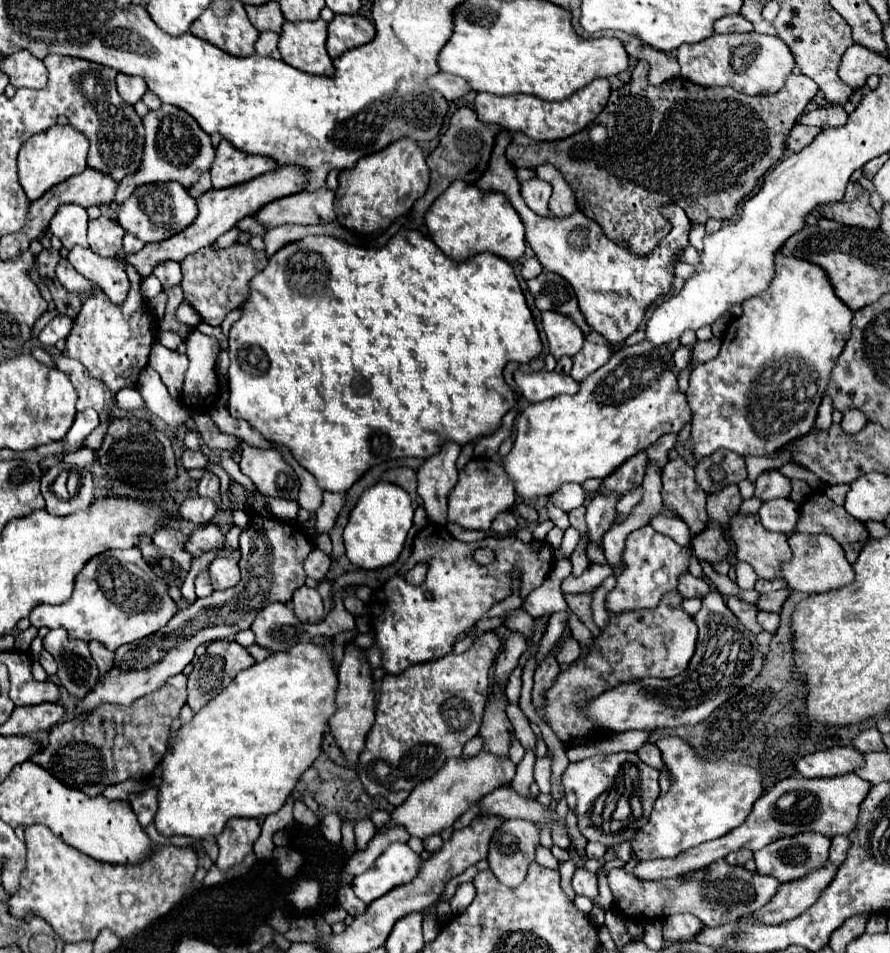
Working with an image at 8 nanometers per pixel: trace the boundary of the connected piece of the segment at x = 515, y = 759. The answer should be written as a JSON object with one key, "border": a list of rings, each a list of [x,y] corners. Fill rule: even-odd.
{"border":[[[513,732],[513,739],[511,741],[511,747],[509,750],[509,758],[515,765],[518,765],[520,761],[523,759],[524,754],[525,749],[519,743],[519,741],[517,741],[517,738],[515,737],[515,734]]]}

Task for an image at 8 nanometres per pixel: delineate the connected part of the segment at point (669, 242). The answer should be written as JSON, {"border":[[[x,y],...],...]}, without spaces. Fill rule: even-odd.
{"border":[[[501,131],[495,139],[495,149],[491,153],[491,161],[487,171],[475,181],[475,185],[483,191],[501,191],[515,211],[521,215],[521,221],[525,225],[525,241],[531,245],[535,257],[543,265],[545,271],[555,271],[561,277],[565,277],[575,295],[579,297],[579,309],[587,321],[587,325],[603,335],[611,345],[623,343],[631,333],[637,331],[641,325],[645,311],[649,305],[657,301],[657,297],[667,295],[673,289],[673,277],[675,277],[675,263],[679,251],[683,251],[689,245],[689,231],[691,223],[677,205],[665,205],[661,213],[671,221],[673,229],[671,233],[657,245],[657,249],[649,257],[637,257],[635,253],[627,251],[625,247],[615,245],[609,241],[603,233],[601,227],[585,217],[581,211],[559,219],[559,217],[539,217],[533,213],[527,203],[523,201],[519,187],[517,187],[517,177],[515,177],[515,167],[509,165],[505,159],[505,149],[509,145],[509,133]],[[575,227],[583,227],[583,235],[575,235],[575,243],[569,243],[569,235]],[[599,293],[619,293],[619,297],[599,297]],[[629,299],[629,301],[621,301]]]}

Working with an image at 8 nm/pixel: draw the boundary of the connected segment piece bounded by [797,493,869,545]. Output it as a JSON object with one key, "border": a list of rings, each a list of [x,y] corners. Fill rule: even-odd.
{"border":[[[813,493],[801,505],[801,517],[797,523],[799,533],[827,533],[845,543],[863,543],[869,539],[865,525],[853,519],[843,507],[835,505],[825,493]]]}

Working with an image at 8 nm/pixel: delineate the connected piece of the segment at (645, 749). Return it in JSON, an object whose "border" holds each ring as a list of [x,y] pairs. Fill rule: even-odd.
{"border":[[[645,743],[639,751],[637,751],[637,755],[645,761],[645,763],[649,763],[653,769],[657,769],[657,767],[661,767],[661,769],[657,769],[657,771],[663,771],[663,773],[667,773],[667,777],[669,777],[669,771],[665,769],[665,761],[663,761],[663,757],[661,757],[661,751],[655,747],[655,745],[649,745],[649,743]]]}

